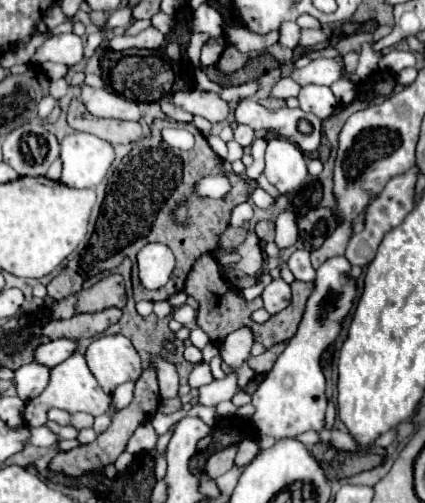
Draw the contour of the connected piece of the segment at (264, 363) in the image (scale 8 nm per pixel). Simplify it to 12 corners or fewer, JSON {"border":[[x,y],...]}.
{"border":[[278,343],[262,355],[250,357],[256,373],[268,373],[274,367],[278,355],[286,347]]}

